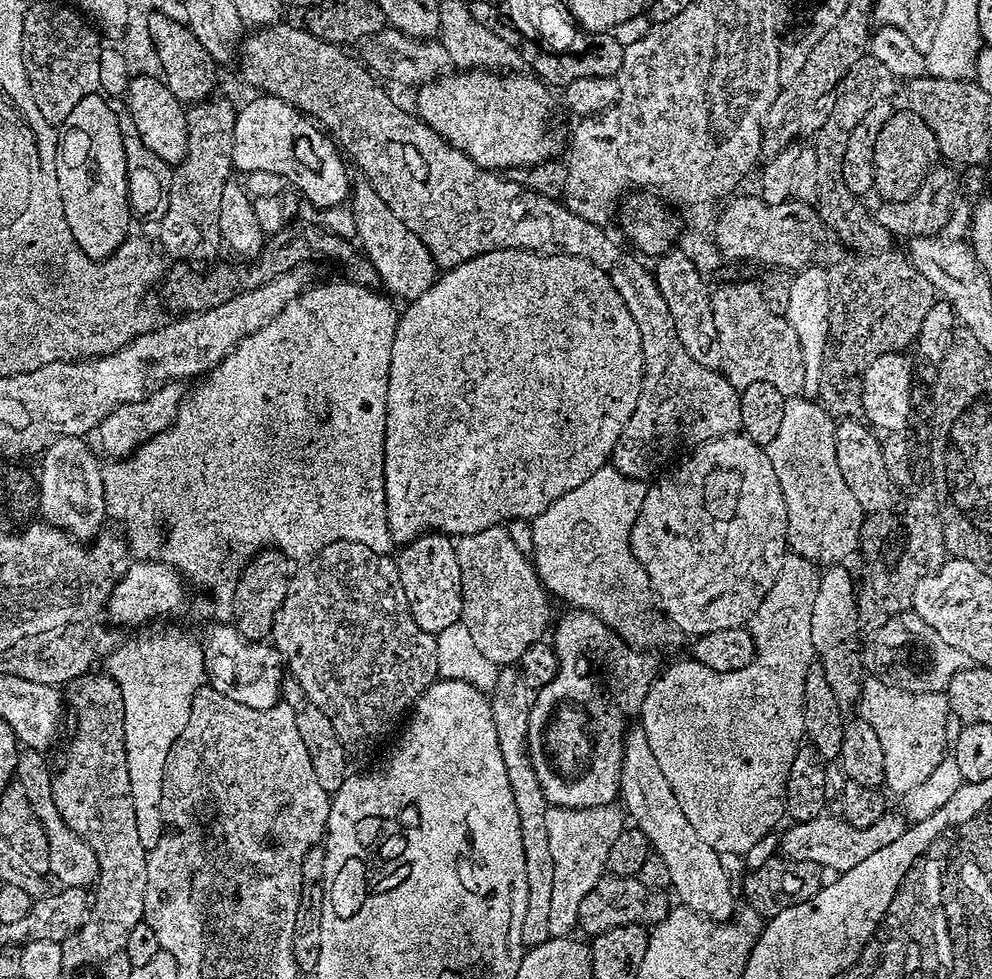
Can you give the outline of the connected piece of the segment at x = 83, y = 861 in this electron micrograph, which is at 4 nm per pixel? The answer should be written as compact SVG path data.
M21 747L16 753L15 783L21 784L26 790L26 798L30 798L30 807L34 809L34 818L38 818L38 822L42 822L42 830L46 830L46 842L50 842L50 876L64 888L91 889L100 876L98 862L88 843L74 834L62 814L58 814L58 806L54 806L52 797L54 772L48 769L48 760L44 756L47 755L39 748Z

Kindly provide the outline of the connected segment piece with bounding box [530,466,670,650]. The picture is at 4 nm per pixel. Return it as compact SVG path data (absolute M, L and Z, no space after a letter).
M611 466L599 468L590 474L590 478L586 478L586 482L582 482L582 486L574 486L574 490L562 494L558 502L550 502L542 514L532 519L530 561L545 593L552 595L553 592L558 599L566 600L568 605L600 617L600 621L626 644L656 650L652 648L667 642L670 624L660 611L656 597L652 595L648 575L634 558L628 542L647 493L645 481L631 480Z

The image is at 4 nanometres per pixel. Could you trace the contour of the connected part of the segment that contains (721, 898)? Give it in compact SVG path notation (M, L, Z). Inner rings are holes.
M640 726L634 727L624 738L624 757L620 767L619 799L624 799L623 807L631 823L639 828L648 839L654 856L664 863L668 871L668 880L676 891L681 905L697 912L705 920L728 922L733 919L732 884L728 881L728 872L720 853L702 842L694 827L683 813L674 790L658 768L654 753L650 750L646 734Z

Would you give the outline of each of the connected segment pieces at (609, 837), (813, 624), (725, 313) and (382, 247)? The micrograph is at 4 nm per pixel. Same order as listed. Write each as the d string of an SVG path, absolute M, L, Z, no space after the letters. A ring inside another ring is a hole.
M603 804L597 808L547 809L544 829L546 838L550 838L550 862L554 878L554 884L550 886L549 937L573 935L582 898L586 898L600 877L605 875L610 846L614 846L614 838L618 838L618 834L626 828L625 813L617 808Z
M824 568L820 573L820 585L818 586L818 594L812 598L812 613L810 614L810 641L813 642L813 650L815 652L815 659L822 666L822 670L826 674L826 682L830 682L830 690L834 690L836 699L841 702L847 702L847 700L855 701L860 695L860 684L858 679L856 680L856 648L858 652L858 631L860 629L859 620L861 613L858 611L858 594L854 589L854 584L852 588L852 580L846 574L845 570L842 568Z
M728 284L712 292L714 326L724 351L723 367L728 381L737 390L754 382L770 382L785 398L799 396L804 391L804 359L798 334L787 316L774 314L763 300L759 287L752 284Z
M363 178L357 180L350 192L350 205L352 204L352 220L356 223L357 234L360 235L359 247L374 266L381 283L388 286L387 291L397 301L417 300L436 281L438 269L434 258L430 250L422 246L420 239L410 230L406 230L406 222L394 218L394 210L390 210L390 206L386 206L386 202L378 198L374 186Z

